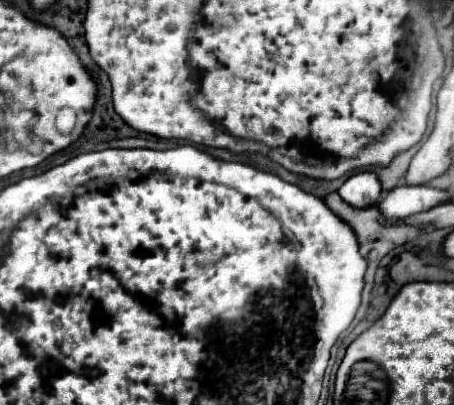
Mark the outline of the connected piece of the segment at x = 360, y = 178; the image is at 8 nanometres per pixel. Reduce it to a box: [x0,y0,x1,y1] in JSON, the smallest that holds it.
[339,172,381,208]

